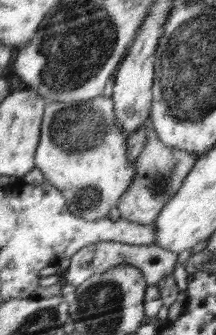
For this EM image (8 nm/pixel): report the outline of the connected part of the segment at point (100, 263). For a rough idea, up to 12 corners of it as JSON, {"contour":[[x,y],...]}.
{"contour":[[102,241],[70,257],[66,283],[119,264],[142,269],[154,286],[173,274],[175,252],[152,245]]}

